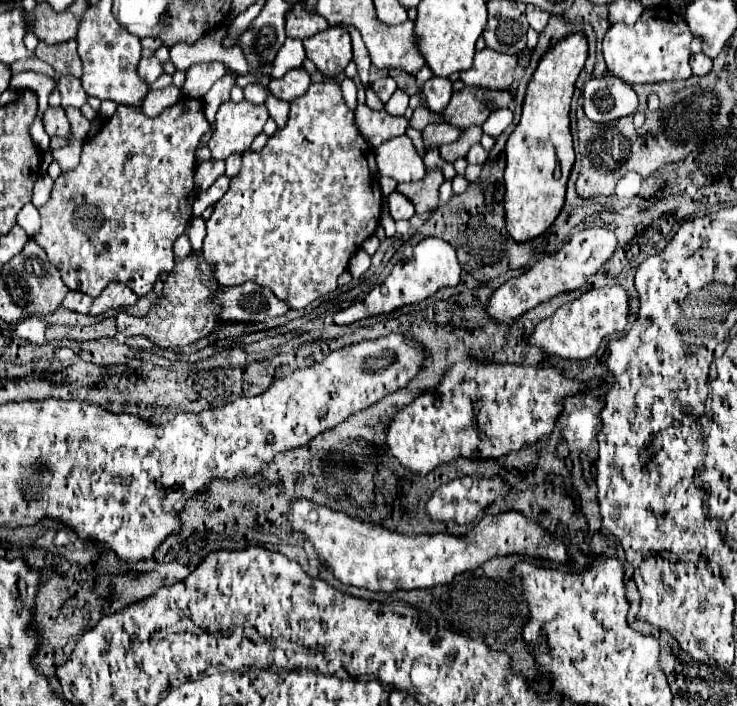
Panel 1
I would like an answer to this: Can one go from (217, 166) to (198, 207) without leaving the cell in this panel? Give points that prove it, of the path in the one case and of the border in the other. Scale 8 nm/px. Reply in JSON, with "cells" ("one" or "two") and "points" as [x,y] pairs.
{"cells":"two","points":[[197,192],[209,189],[224,174]]}

